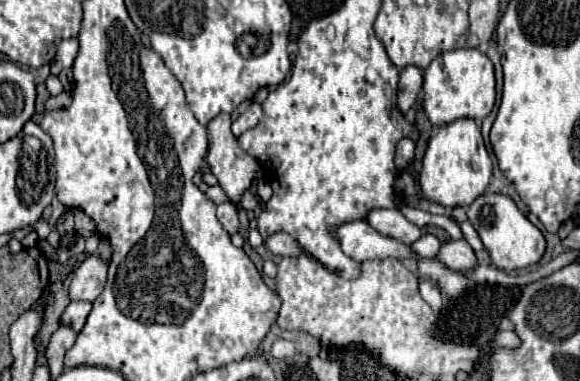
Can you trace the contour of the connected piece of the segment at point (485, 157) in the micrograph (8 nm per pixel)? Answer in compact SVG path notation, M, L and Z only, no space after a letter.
M459 118L451 124L437 128L437 132L431 136L419 172L419 186L425 198L431 202L451 208L469 206L485 192L491 178L491 170L493 162L485 150L479 126L471 118Z

